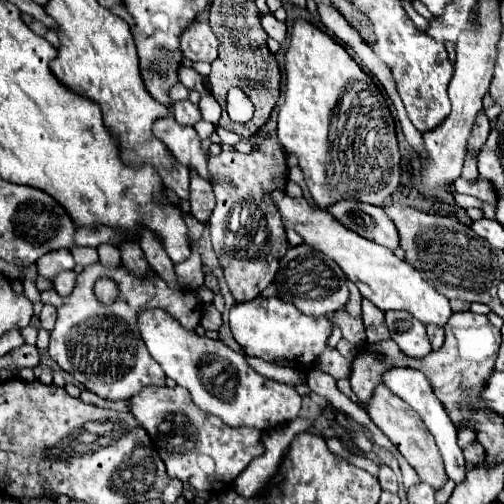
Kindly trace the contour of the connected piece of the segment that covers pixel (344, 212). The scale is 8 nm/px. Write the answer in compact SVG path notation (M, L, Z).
M342 200L328 208L346 228L390 250L398 248L398 230L380 206L362 204L356 200Z

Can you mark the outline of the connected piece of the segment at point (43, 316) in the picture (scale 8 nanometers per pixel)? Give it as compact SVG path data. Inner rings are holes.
M44 306L40 312L40 324L44 330L52 332L54 330L54 322L56 322L56 310L54 306Z

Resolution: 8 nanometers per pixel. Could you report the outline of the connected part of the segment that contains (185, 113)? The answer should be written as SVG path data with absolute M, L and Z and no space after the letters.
M182 100L182 102L176 102L174 108L174 118L178 124L182 126L194 126L198 120L202 120L200 116L200 108L196 104L192 104L190 100Z

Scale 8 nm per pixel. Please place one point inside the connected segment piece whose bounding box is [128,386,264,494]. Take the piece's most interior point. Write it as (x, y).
(198, 448)

